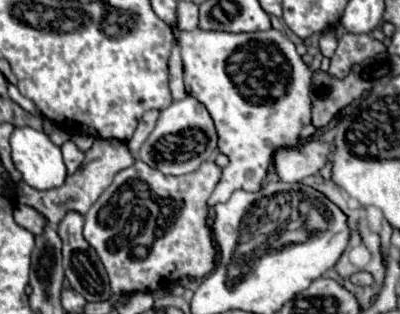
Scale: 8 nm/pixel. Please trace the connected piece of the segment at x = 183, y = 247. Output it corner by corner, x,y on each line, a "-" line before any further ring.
136,160
134,166
122,170
116,174
114,182
100,194
100,198
92,204
92,208
88,210
86,214
86,222
84,222
84,238
92,244
92,248
96,248
102,264
106,266
106,272
108,272
108,278
110,278
110,286
112,286
112,292
114,294
134,294
134,292
154,292
154,290
160,290
160,288
166,288
170,282
172,282
172,276
174,276
174,282
178,282
180,278
202,278
206,276
214,264
216,264
216,248
214,248
214,242
212,242
212,234
210,230
206,228
206,216
208,216
208,206
206,206
206,200
210,198
212,190
216,188
218,180
222,176
222,168
216,164
216,162
206,162
202,164
198,170
186,174
186,176
166,176
154,168
150,168
148,164
144,164
142,160

